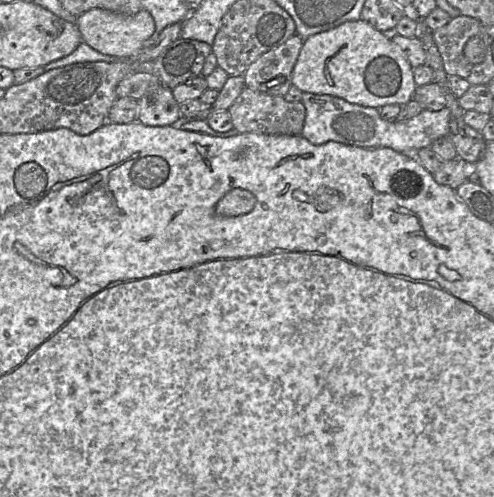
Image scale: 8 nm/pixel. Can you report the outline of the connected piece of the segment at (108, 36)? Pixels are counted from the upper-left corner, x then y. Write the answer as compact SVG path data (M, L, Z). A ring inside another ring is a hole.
M94 8L77 17L76 25L81 33L82 42L101 54L118 58L127 58L138 53L155 31L154 19L144 9L134 15L124 15Z

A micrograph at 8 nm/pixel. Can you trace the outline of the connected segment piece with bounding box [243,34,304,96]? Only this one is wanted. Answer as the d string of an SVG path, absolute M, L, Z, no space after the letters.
M297 34L262 54L243 74L245 86L269 95L284 96L292 86L292 74L304 40Z

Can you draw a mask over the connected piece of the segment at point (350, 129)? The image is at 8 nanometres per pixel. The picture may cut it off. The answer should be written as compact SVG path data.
M304 92L303 105L306 117L301 136L315 145L334 141L362 148L391 148L410 158L417 159L421 148L431 147L433 141L450 135L450 112L448 108L440 111L423 110L407 121L384 120L379 109L350 103L342 98Z

